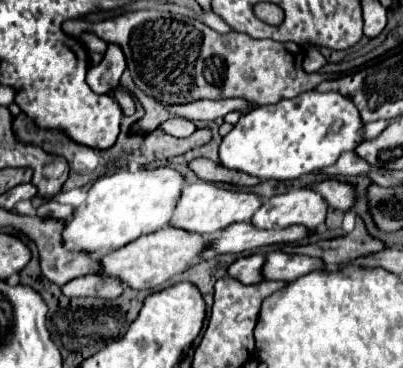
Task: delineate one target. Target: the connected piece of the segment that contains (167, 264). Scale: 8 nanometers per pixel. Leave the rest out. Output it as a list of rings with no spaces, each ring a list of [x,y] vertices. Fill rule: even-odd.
[[[164,226],[148,236],[142,236],[140,240],[134,240],[132,244],[126,244],[124,248],[102,256],[102,270],[100,274],[104,276],[118,276],[122,282],[136,290],[148,290],[164,284],[172,276],[184,274],[192,264],[196,264],[202,254],[208,250],[208,240],[200,236],[198,232],[188,232],[180,230],[176,226]]]

